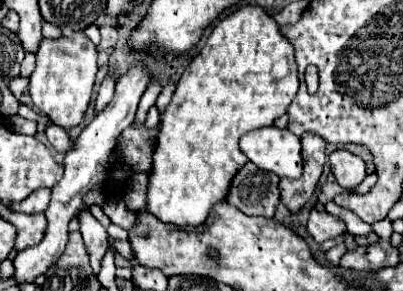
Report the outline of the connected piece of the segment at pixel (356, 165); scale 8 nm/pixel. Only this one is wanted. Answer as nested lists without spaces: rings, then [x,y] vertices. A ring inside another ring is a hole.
[[[337,149],[329,155],[329,163],[331,163],[331,171],[337,179],[337,183],[343,189],[355,189],[363,179],[365,179],[365,163],[361,157],[345,151],[345,149]]]

